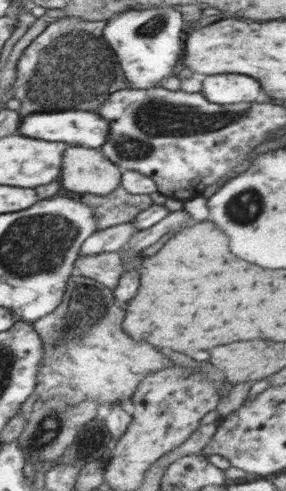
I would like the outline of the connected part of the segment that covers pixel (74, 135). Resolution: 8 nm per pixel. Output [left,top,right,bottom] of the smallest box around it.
[19,111,109,148]

